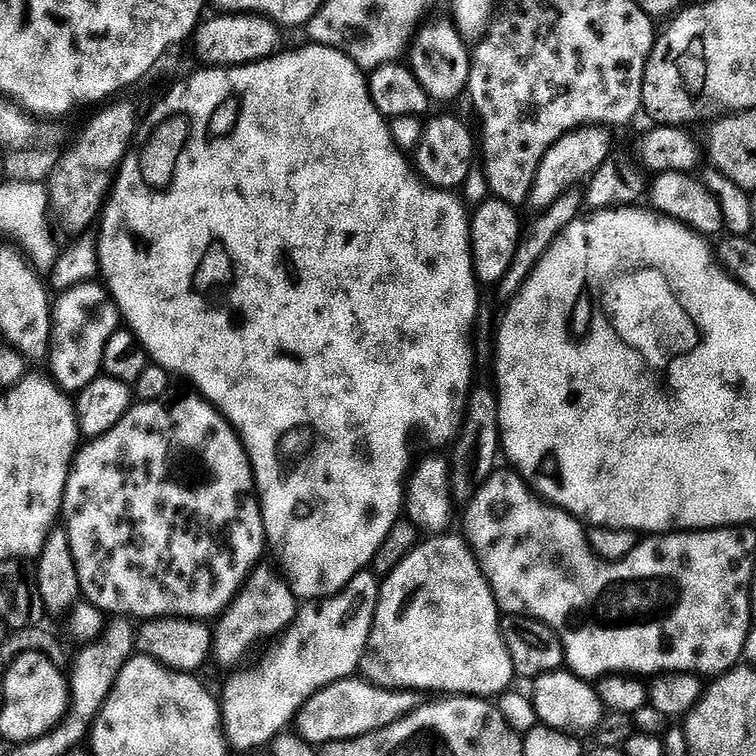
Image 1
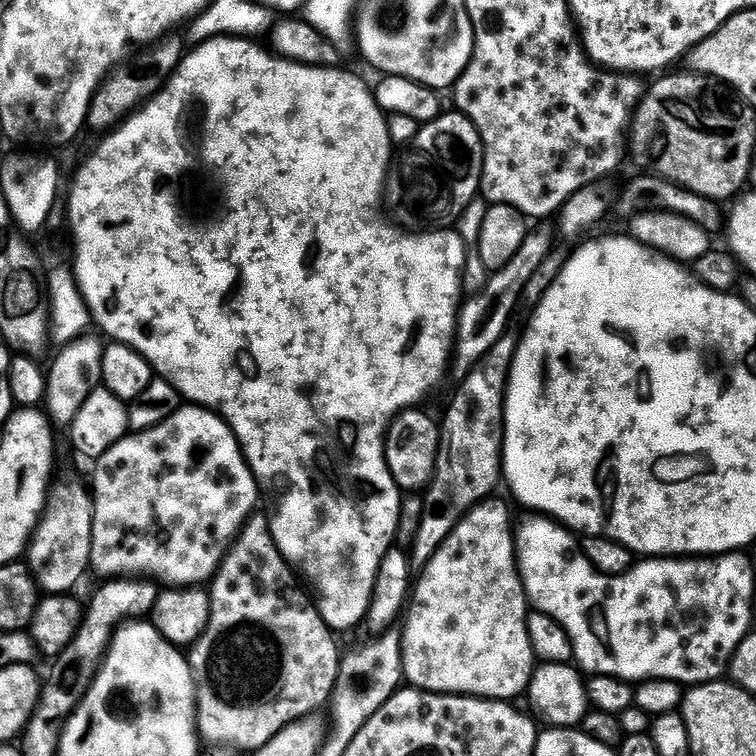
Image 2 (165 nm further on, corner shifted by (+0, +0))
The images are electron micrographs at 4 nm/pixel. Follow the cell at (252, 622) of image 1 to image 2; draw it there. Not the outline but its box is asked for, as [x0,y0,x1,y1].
[190,514,342,750]

